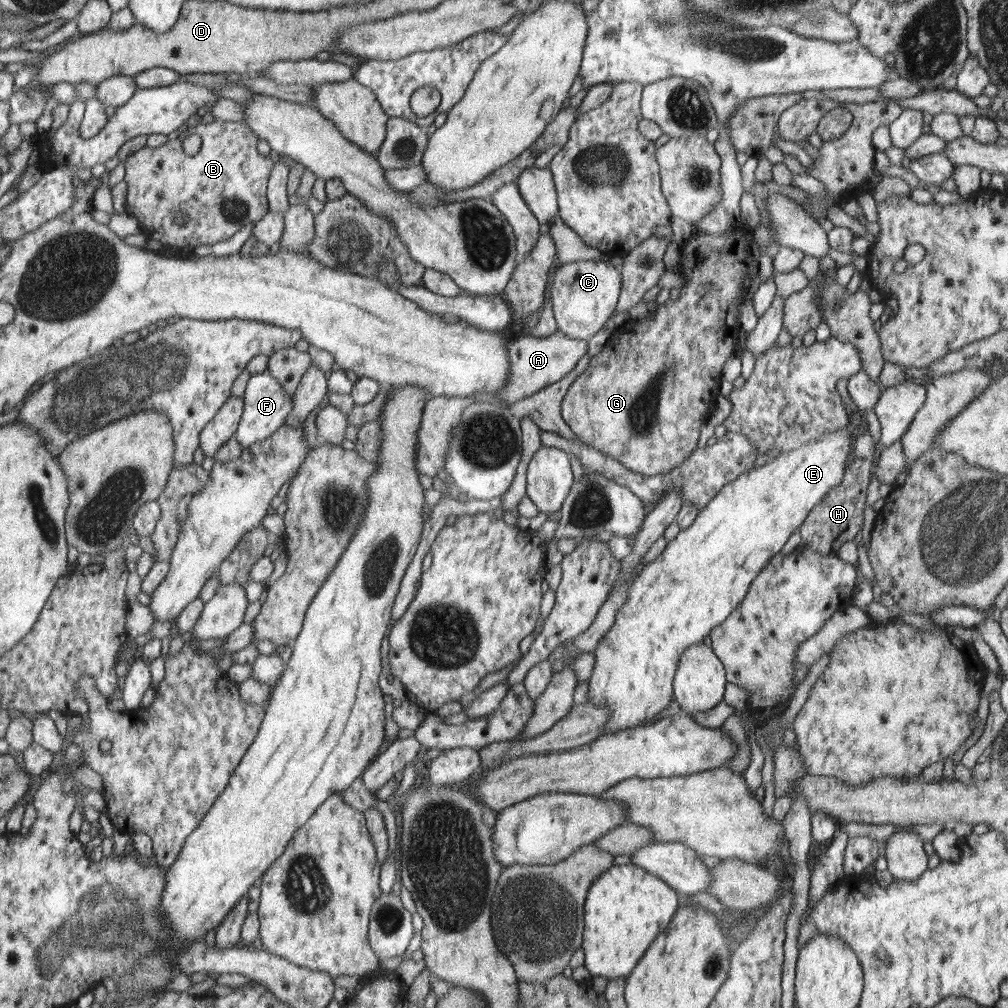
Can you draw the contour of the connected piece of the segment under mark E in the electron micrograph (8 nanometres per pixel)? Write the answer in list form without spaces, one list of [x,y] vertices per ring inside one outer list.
[[[844,427],[830,431],[812,443],[780,453],[763,466],[750,469],[724,486],[713,501],[700,510],[694,522],[667,543],[658,558],[642,567],[630,585],[628,597],[618,609],[614,623],[593,652],[596,661],[588,679],[588,703],[609,711],[602,733],[618,733],[638,727],[652,721],[670,706],[681,654],[690,646],[701,644],[745,600],[761,570],[780,553],[788,538],[799,530],[822,498],[842,482],[850,452],[852,434]]]

